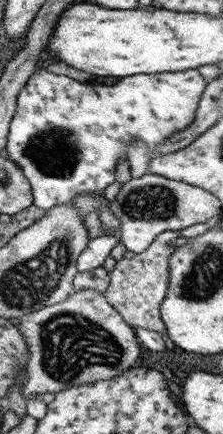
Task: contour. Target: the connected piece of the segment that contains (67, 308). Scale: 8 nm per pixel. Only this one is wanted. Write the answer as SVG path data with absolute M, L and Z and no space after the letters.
M91 289L76 290L63 303L50 305L37 312L19 317L17 327L27 338L28 350L31 351L23 396L47 394L47 392L55 394L88 382L120 377L121 374L132 369L133 364L141 356L141 348L135 338L135 332L129 328L126 319L105 299L104 295L101 295L101 292Z

